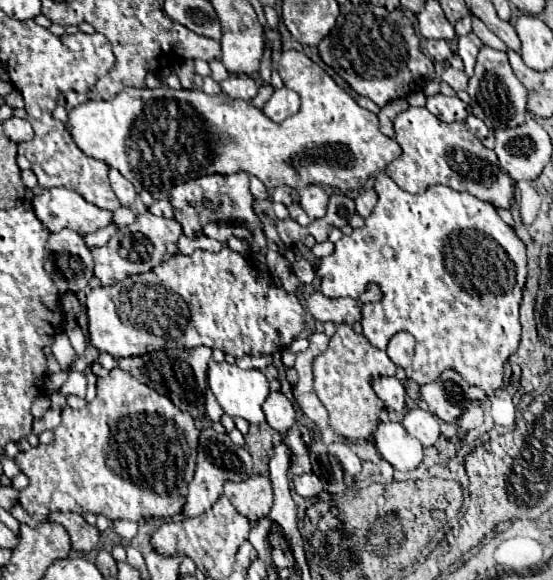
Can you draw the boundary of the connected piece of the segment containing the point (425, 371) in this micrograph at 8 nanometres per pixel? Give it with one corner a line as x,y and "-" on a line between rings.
385,172
375,174
375,192
379,200
365,226
343,236
335,244
335,252
319,260
315,274
321,280
321,292
329,298
359,298
369,284
377,284
383,298
363,304
363,336
375,348
385,350
395,332
411,332
417,346
413,362
405,372
419,386
435,382
443,370
453,368
485,394
499,390
503,386
503,364
517,350
521,338
519,302
527,278
525,244
499,218
493,204
467,192
437,184
421,194
409,194

